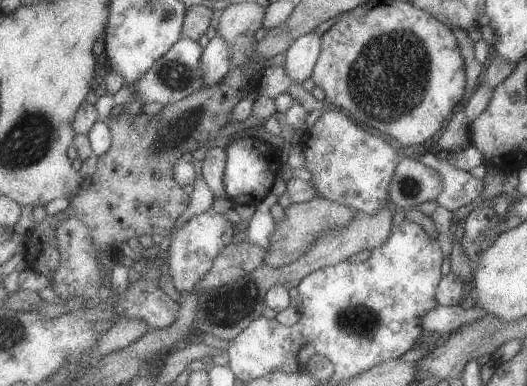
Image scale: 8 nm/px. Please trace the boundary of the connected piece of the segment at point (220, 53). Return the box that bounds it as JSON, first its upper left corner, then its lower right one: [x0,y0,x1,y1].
[199,35,230,87]

